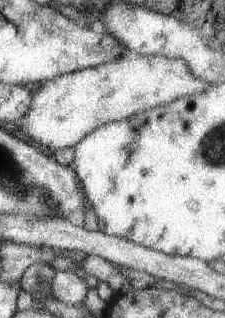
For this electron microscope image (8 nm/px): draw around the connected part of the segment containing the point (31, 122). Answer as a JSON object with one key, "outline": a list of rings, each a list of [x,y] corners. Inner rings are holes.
{"outline":[[[122,55],[115,61],[41,82],[39,88],[31,92],[29,106],[16,126],[25,136],[53,152],[73,147],[105,122],[129,118],[143,110],[168,104],[185,94],[201,94],[201,90],[207,90],[209,86],[205,80],[195,78],[181,58],[141,55],[129,59]]]}

